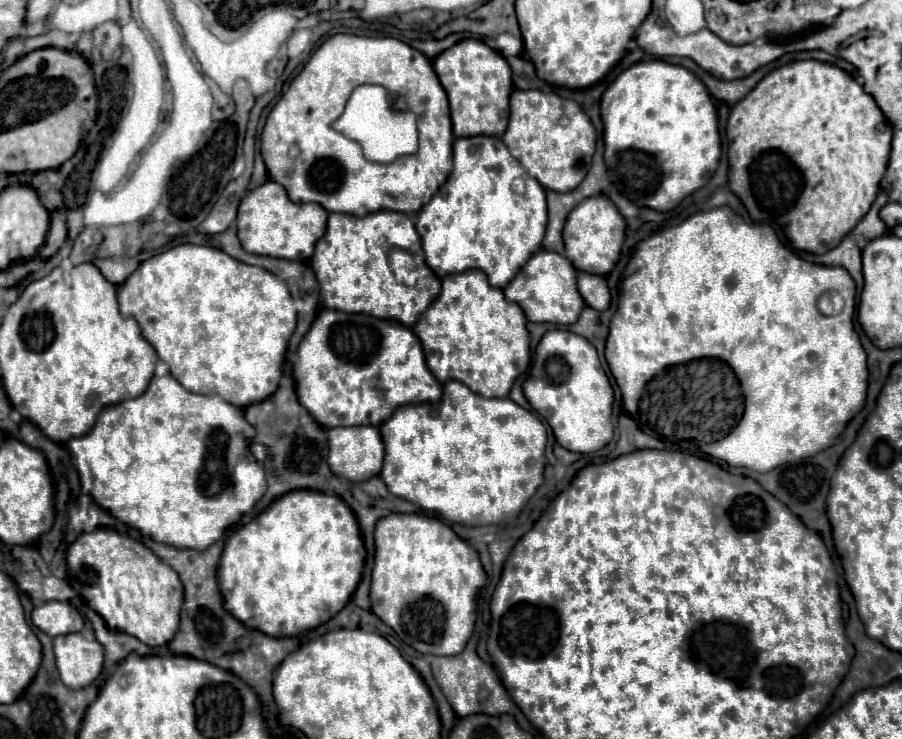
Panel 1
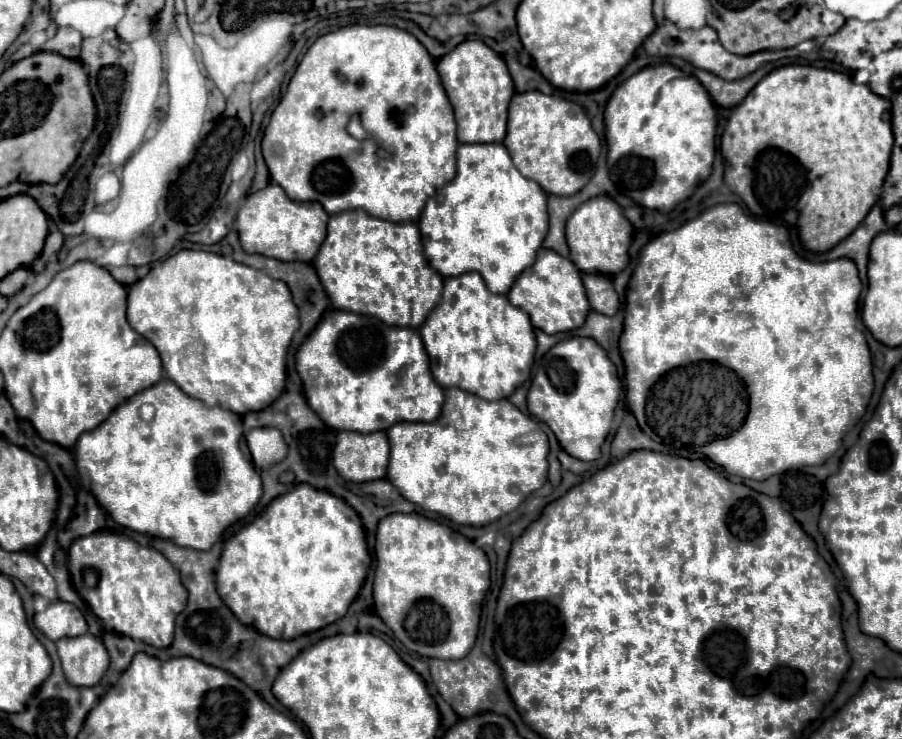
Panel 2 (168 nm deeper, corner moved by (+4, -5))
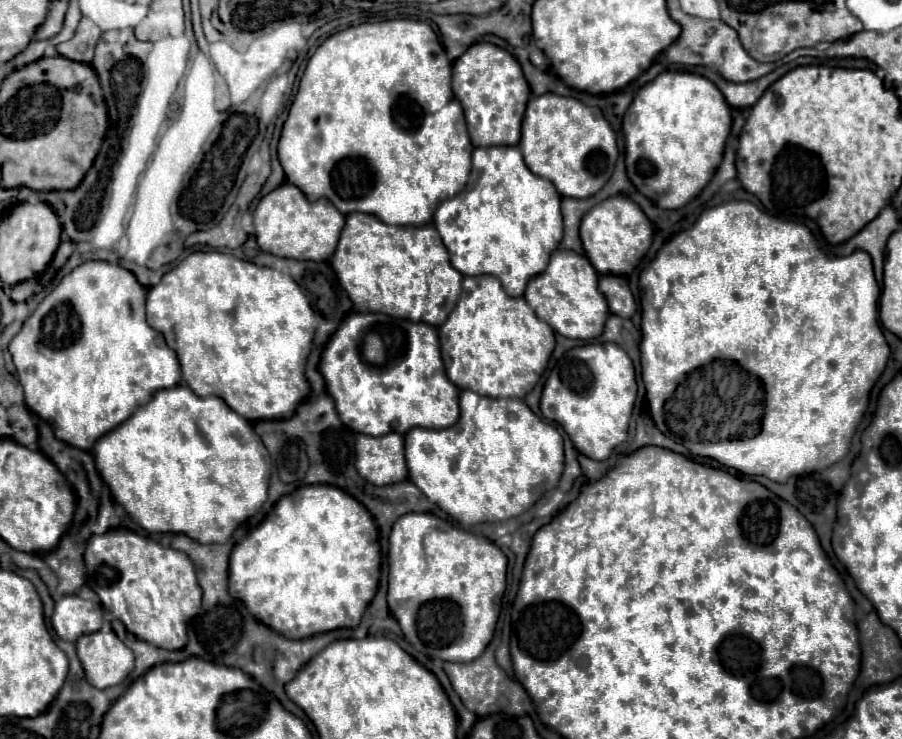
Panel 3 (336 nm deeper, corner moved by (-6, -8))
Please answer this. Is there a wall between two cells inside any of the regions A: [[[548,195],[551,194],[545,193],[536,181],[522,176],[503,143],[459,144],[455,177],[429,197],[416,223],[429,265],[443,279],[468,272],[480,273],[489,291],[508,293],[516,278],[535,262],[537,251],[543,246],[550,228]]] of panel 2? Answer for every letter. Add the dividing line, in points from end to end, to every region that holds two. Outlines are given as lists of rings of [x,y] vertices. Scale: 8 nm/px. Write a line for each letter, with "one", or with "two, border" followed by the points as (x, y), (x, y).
A: one

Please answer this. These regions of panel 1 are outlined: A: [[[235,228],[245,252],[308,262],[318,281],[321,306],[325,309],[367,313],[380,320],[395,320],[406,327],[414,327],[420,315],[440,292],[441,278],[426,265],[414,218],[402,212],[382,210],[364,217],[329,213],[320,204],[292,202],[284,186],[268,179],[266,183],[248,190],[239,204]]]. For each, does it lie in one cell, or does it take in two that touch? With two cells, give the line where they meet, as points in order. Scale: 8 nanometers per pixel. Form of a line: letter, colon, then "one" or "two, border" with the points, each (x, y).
A: two, border (329, 213), (326, 228), (316, 240), (308, 262)

